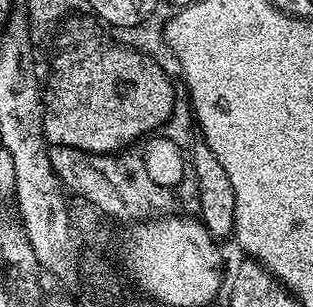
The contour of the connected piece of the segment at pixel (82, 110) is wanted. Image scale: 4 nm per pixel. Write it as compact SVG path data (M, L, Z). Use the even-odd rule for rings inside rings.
M72 22L60 34L60 47L56 50L56 55L52 58L52 75L48 78L48 88L46 84L46 101L44 103L44 139L53 146L69 146L70 149L83 150L88 156L104 156L109 152L120 152L131 144L135 138L140 138L143 134L148 134L151 130L159 131L165 122L171 116L171 110L174 108L175 88L173 79L168 77L163 68L153 60L150 55L141 51L125 46L123 43L108 39L106 35L99 34L88 22ZM119 98L128 98L128 122L123 122L120 118L115 118L112 113L115 112L116 102Z

